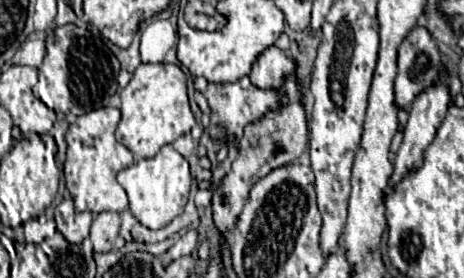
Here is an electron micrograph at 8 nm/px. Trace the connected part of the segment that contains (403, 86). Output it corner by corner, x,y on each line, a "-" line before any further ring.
416,26
398,48
396,104
410,108
416,94
434,84
440,74
440,50
424,26

